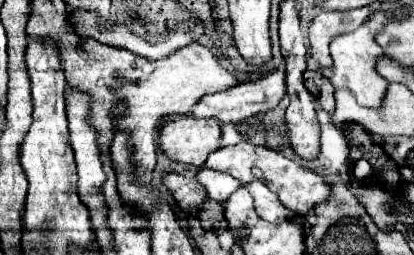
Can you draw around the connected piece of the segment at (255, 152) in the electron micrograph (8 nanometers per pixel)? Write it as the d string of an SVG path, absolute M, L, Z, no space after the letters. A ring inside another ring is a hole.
M241 141L237 145L213 151L209 155L209 159L205 161L205 165L201 165L201 167L187 165L187 171L191 175L199 173L201 169L213 169L213 171L229 173L237 181L241 181L241 185L247 185L251 181L263 181L273 193L277 193L279 201L297 215L305 215L307 211L311 211L313 205L323 203L329 195L329 187L325 185L321 175L317 175L311 169L305 169L299 163L283 157L279 151L273 151L273 149L267 149L267 147L261 147L261 145L253 145L253 143L247 143L247 141Z

